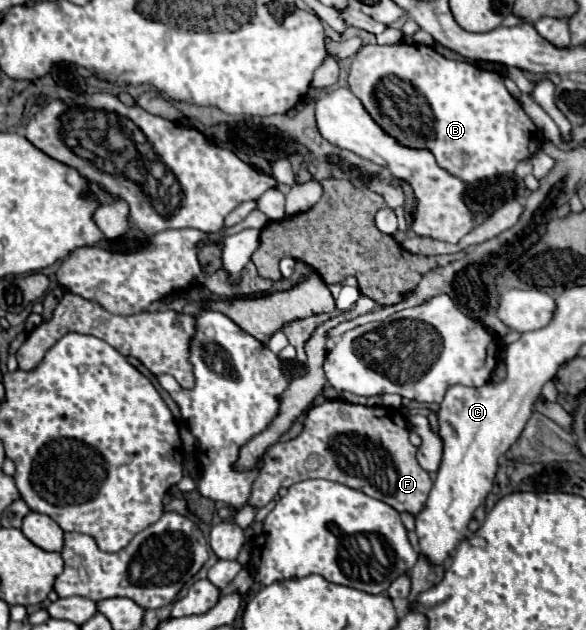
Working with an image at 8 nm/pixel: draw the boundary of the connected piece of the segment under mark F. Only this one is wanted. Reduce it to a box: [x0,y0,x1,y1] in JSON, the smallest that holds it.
[250,400,432,516]

